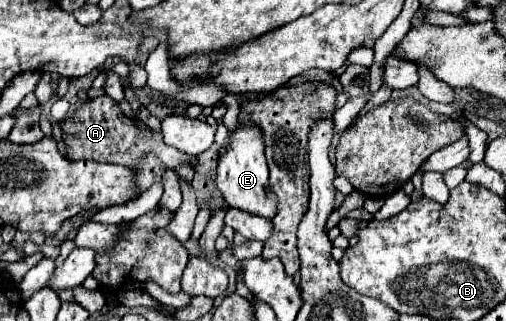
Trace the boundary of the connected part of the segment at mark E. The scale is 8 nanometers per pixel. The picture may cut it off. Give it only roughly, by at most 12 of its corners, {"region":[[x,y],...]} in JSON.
{"region":[[257,127],[231,133],[217,187],[233,209],[273,219],[265,143]]}

